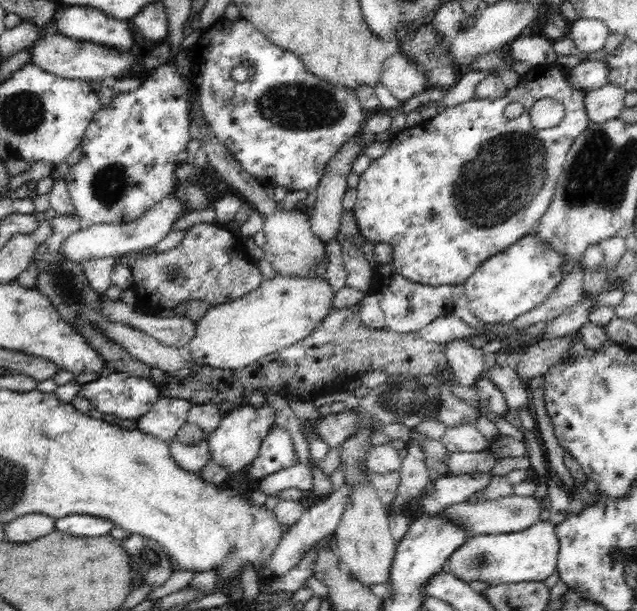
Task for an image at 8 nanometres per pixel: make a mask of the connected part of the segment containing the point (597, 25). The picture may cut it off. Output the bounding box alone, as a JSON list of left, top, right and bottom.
[565,18,610,53]

